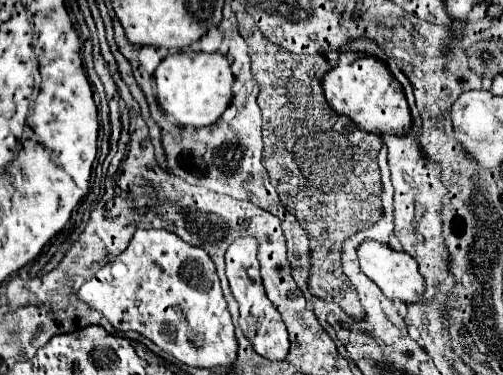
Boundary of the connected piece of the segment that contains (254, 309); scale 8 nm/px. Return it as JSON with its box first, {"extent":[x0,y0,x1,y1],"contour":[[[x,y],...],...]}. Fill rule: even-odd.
{"extent":[225,235,289,359],"contour":[[[243,235],[237,237],[231,245],[229,251],[225,251],[225,261],[227,261],[227,279],[231,285],[231,291],[239,303],[239,325],[247,339],[253,343],[255,351],[267,359],[285,359],[289,351],[289,339],[287,339],[287,327],[279,315],[279,311],[273,307],[273,303],[265,295],[263,279],[259,273],[259,261],[257,261],[257,239]]]}

